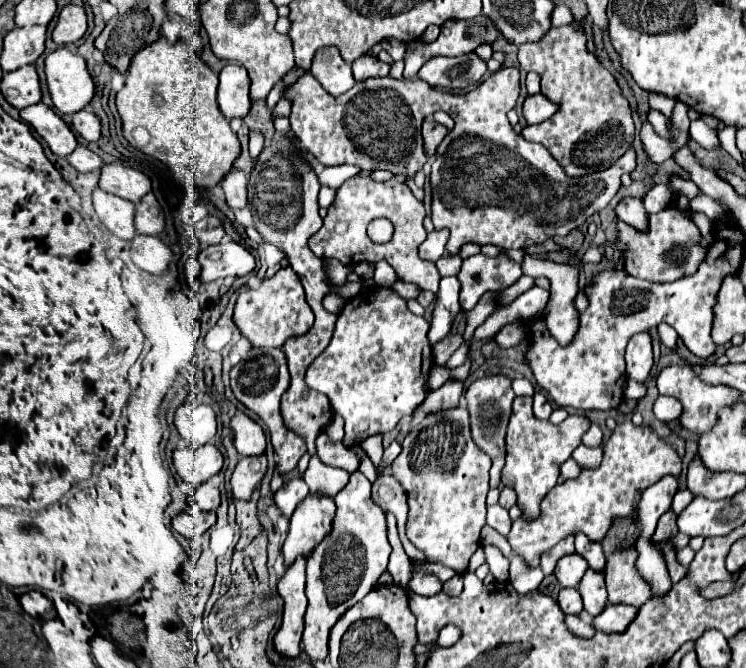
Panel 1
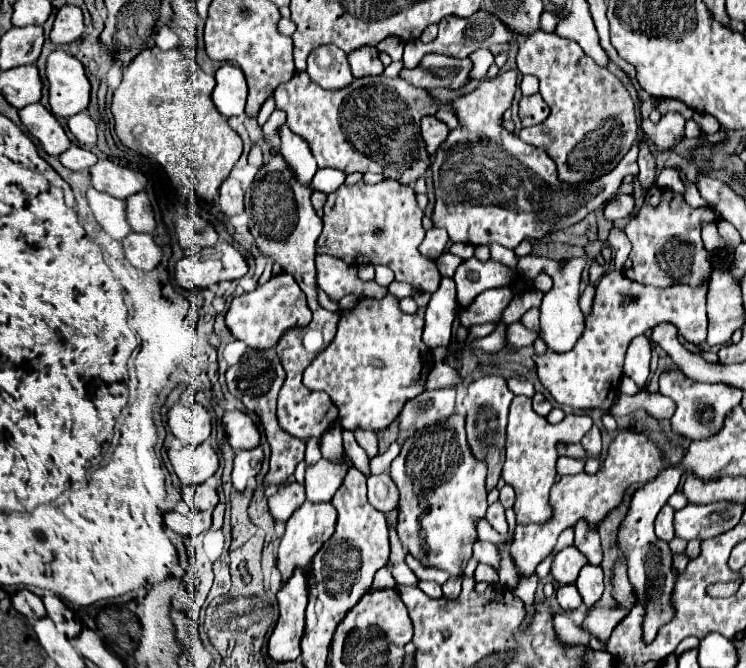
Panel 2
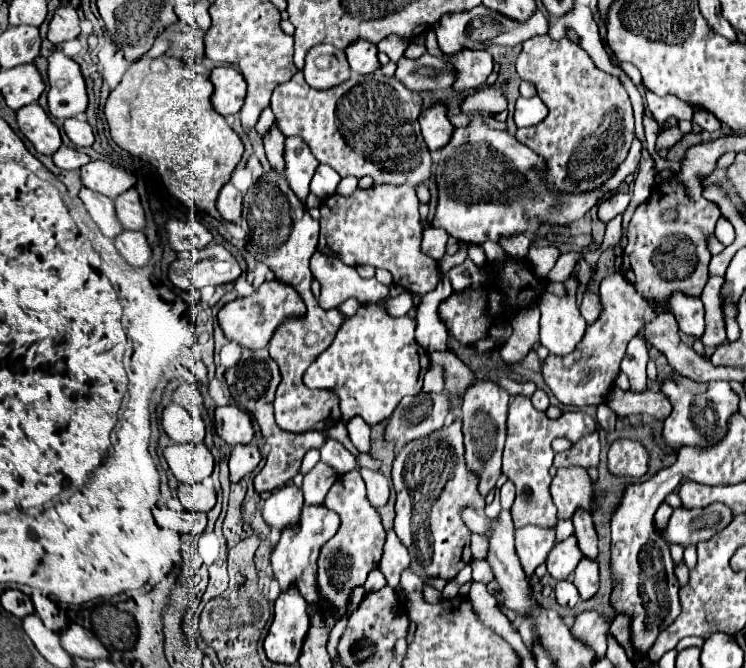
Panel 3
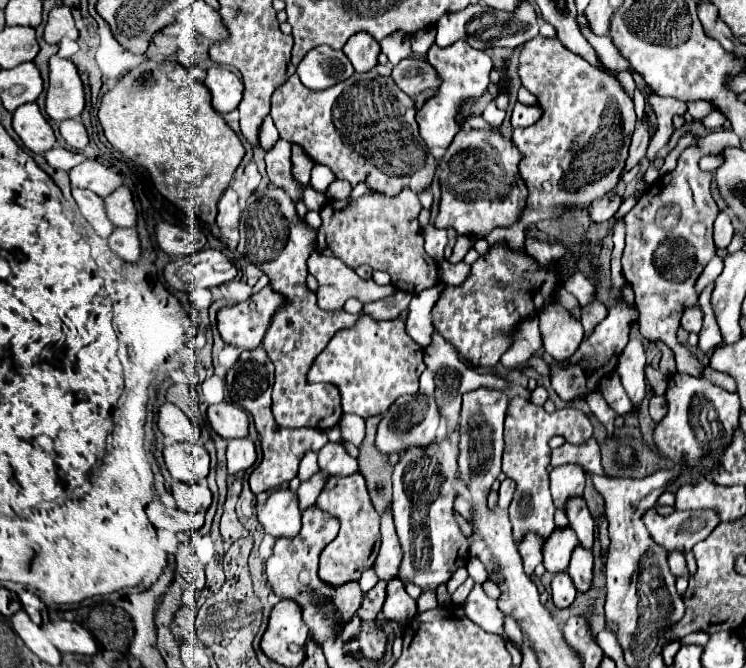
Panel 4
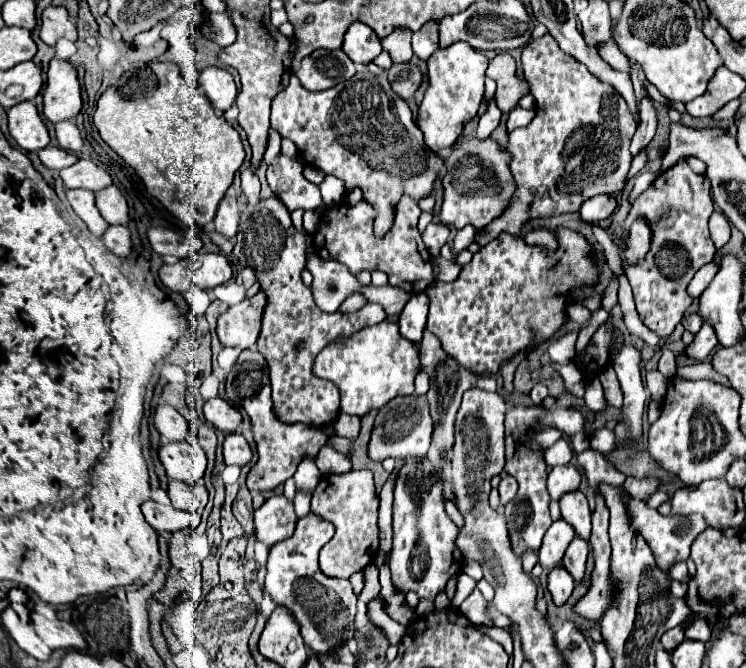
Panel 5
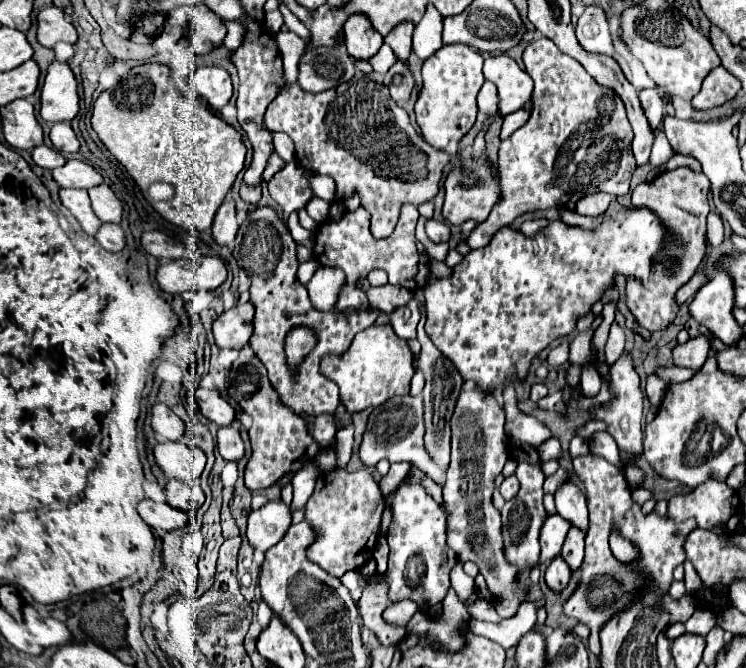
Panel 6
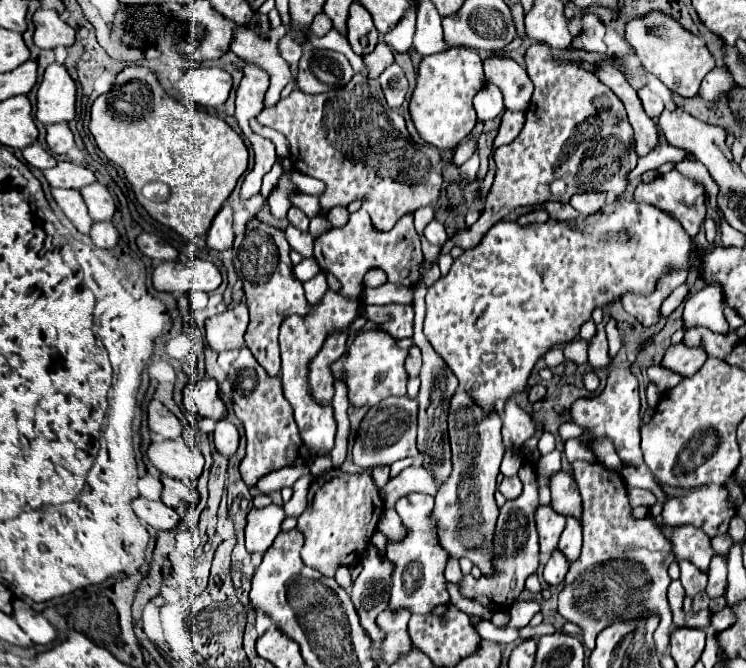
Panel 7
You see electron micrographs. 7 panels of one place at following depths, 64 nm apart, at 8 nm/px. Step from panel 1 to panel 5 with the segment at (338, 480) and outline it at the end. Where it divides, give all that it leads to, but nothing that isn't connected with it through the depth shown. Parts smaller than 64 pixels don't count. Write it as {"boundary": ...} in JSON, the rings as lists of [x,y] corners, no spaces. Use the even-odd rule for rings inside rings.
{"boundary":[[[302,492],[296,494],[296,498],[294,498],[294,510],[296,510],[296,516],[298,516],[298,518],[302,518],[304,514],[310,512],[310,508],[308,508],[310,496],[312,496],[312,494],[302,494]]]}

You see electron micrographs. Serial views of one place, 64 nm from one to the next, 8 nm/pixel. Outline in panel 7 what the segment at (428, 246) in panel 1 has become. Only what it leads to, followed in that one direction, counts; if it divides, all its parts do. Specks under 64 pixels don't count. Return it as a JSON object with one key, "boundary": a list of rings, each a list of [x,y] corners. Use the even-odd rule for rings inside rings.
{"boundary":[[[430,222],[428,226],[426,226],[426,230],[424,230],[424,238],[430,242],[430,244],[438,244],[438,246],[442,246],[446,240],[448,240],[448,234],[446,234],[446,230],[444,230],[444,224],[440,224],[440,222]]]}

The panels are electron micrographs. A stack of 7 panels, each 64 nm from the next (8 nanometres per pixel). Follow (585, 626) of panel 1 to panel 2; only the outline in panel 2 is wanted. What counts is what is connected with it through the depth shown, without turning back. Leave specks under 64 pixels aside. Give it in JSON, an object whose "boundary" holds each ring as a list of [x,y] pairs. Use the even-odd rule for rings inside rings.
{"boundary":[[[554,614],[552,618],[554,624],[554,632],[556,632],[556,640],[562,646],[588,646],[590,636],[588,632],[584,632],[578,624],[574,624],[568,616],[564,614]]]}

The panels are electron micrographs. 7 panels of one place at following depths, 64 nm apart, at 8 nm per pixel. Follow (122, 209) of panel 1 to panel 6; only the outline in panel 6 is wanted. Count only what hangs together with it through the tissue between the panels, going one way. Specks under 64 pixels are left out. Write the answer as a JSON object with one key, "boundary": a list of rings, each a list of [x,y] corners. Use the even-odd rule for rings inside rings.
{"boundary":[[[60,188],[60,202],[64,208],[68,208],[72,212],[72,216],[80,222],[82,230],[90,236],[96,234],[96,228],[102,224],[92,208],[90,208],[90,200],[86,196],[86,190],[66,190],[66,188]]]}

